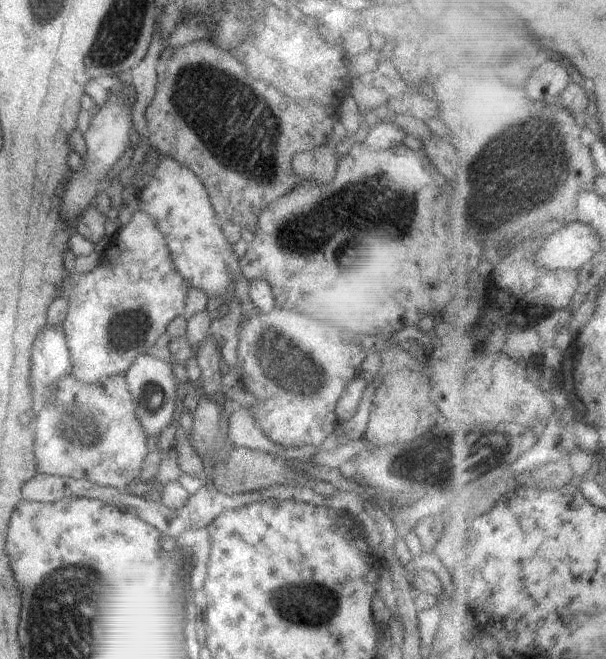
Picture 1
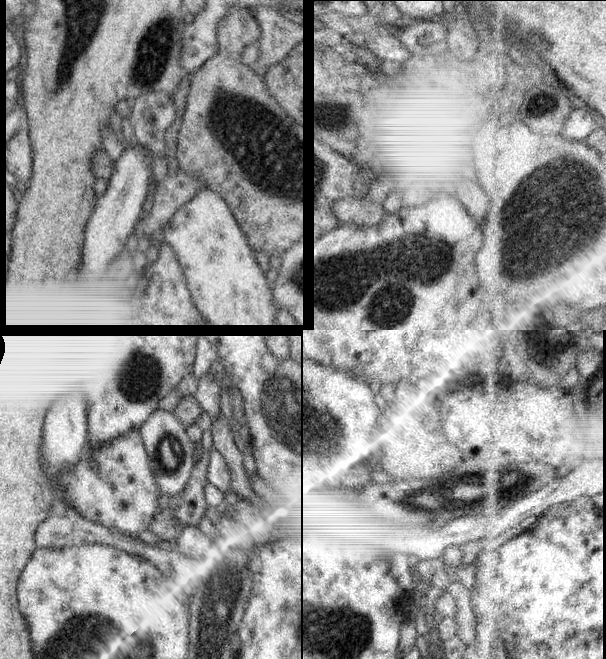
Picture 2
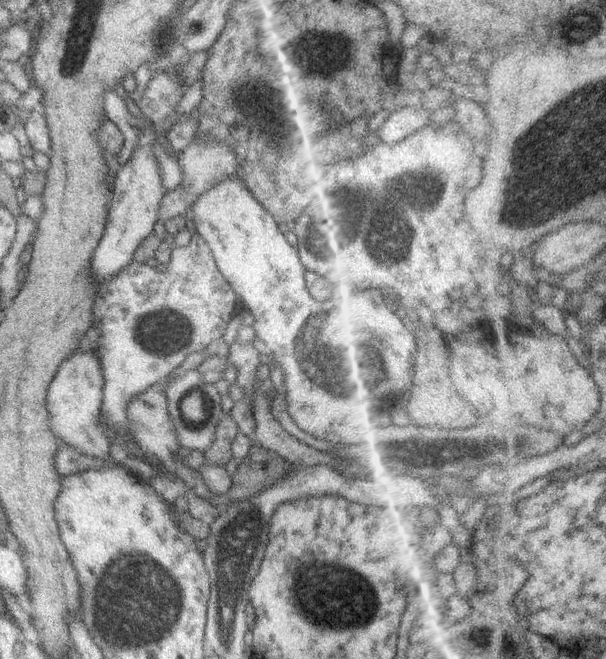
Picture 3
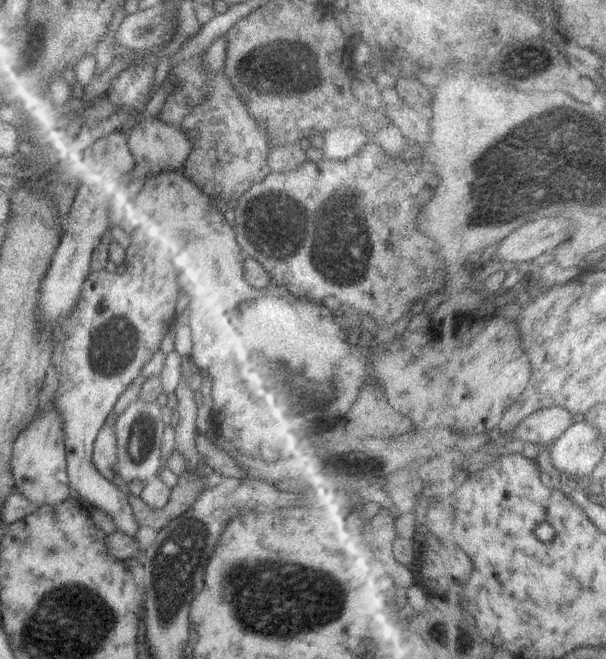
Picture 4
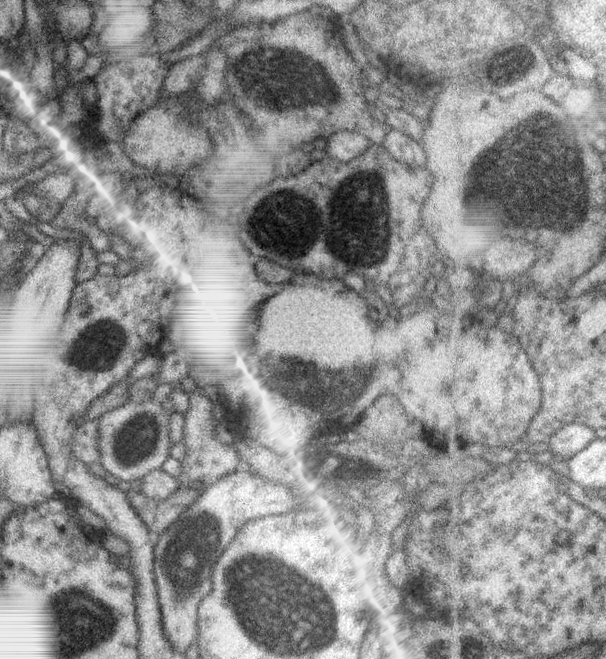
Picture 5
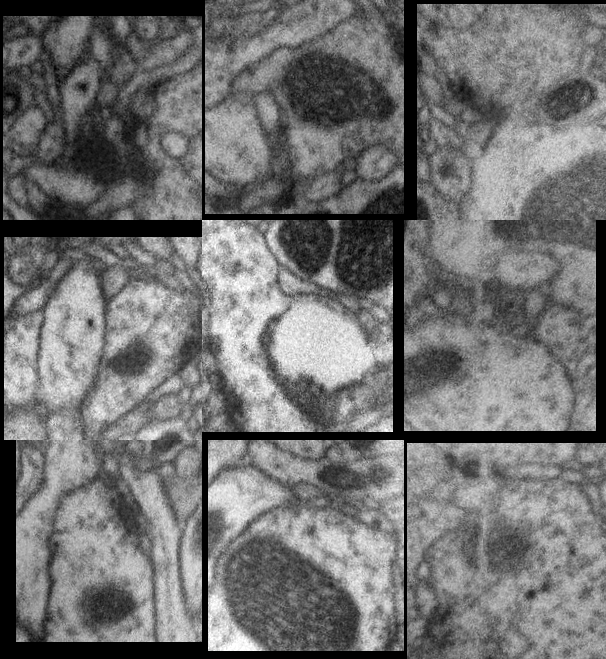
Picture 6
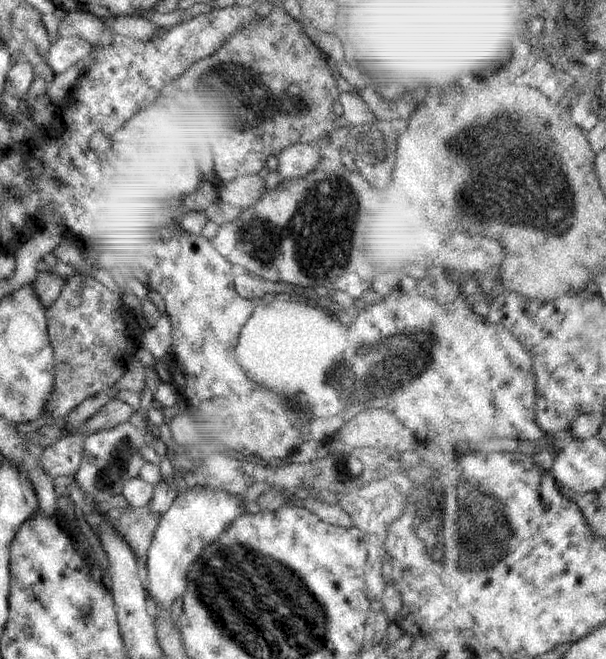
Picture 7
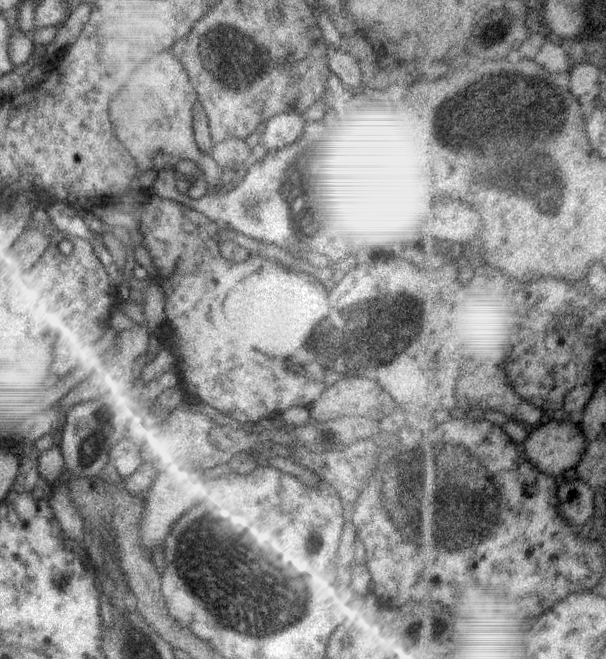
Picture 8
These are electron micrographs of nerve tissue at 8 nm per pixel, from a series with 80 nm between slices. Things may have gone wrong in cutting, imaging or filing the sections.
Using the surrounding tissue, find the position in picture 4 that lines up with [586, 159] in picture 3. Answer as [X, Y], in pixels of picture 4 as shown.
[555, 167]

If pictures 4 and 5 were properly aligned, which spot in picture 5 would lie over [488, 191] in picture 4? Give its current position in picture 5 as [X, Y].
[478, 196]

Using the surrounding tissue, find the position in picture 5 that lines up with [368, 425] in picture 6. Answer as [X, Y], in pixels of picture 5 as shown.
[367, 409]

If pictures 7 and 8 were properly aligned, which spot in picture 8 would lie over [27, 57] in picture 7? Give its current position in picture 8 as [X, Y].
[25, 10]

